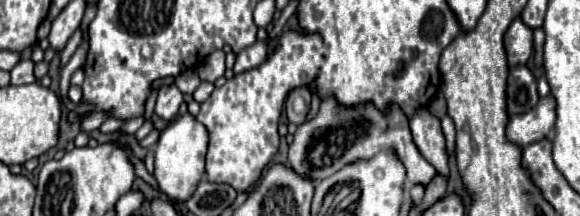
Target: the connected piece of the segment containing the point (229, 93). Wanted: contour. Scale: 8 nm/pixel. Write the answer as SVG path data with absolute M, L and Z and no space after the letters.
M289 30L279 36L277 46L273 48L271 56L267 56L263 64L233 76L221 88L215 88L205 102L201 102L201 110L195 118L209 132L209 150L207 150L207 166L205 166L205 174L209 182L223 182L239 192L253 188L253 184L261 178L265 166L279 150L277 126L287 94L297 86L311 86L311 82L317 78L321 64L323 64L323 38L319 34Z

